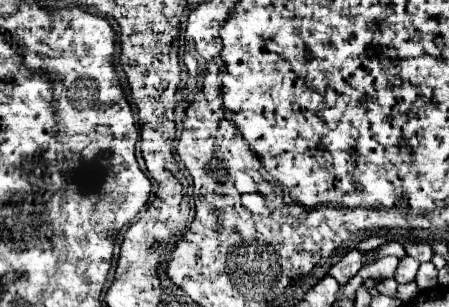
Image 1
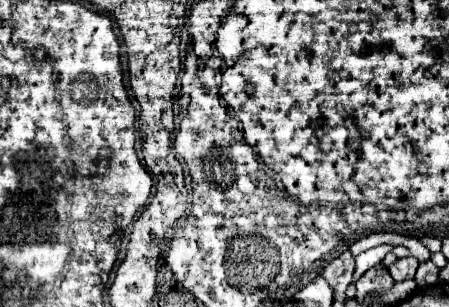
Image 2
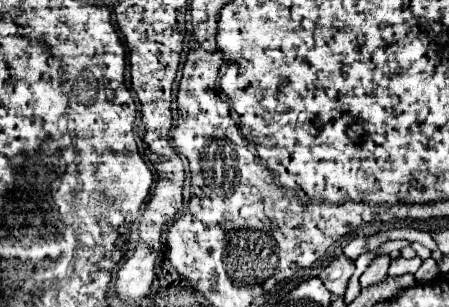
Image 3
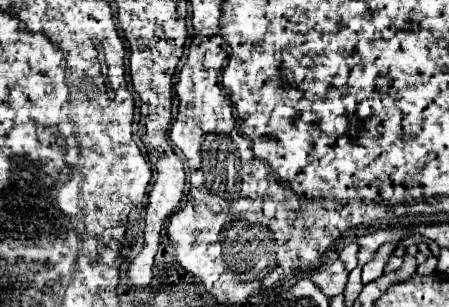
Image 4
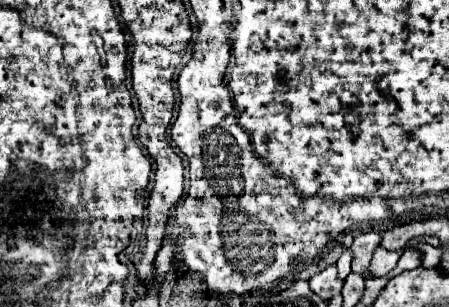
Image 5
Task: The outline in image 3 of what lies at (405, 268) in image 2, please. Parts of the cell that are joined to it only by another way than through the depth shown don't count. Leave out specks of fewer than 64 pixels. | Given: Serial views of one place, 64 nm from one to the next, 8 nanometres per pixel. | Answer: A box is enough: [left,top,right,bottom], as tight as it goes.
[388,258,422,278]

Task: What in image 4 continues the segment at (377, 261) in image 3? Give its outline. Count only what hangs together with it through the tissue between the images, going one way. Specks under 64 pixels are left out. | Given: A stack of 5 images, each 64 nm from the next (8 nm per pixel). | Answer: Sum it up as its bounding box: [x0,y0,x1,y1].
[362,244,396,284]

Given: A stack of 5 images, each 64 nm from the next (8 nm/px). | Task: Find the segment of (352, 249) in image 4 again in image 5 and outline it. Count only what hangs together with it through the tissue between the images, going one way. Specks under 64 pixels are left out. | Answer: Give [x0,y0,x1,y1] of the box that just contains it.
[336,248,352,280]

